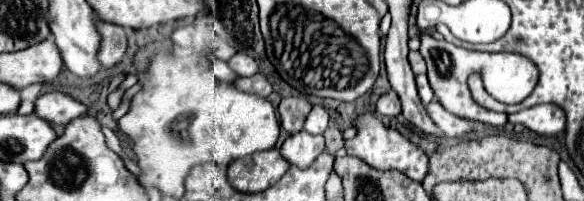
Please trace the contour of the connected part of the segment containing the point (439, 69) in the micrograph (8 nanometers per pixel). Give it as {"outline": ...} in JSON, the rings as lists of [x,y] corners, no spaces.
{"outline":[[[422,33],[420,41],[422,41],[420,53],[422,53],[422,57],[426,59],[426,65],[428,65],[428,81],[432,85],[434,95],[438,97],[438,101],[442,103],[442,107],[446,111],[450,111],[452,115],[458,115],[458,117],[464,117],[464,119],[472,119],[472,121],[480,121],[480,123],[486,123],[486,125],[494,125],[494,127],[500,127],[500,125],[508,123],[506,115],[480,107],[472,99],[472,95],[468,91],[468,85],[466,85],[468,75],[474,73],[480,67],[486,67],[484,59],[482,59],[484,57],[482,51],[468,51],[468,49],[450,45],[446,41],[436,41],[428,33]]]}

